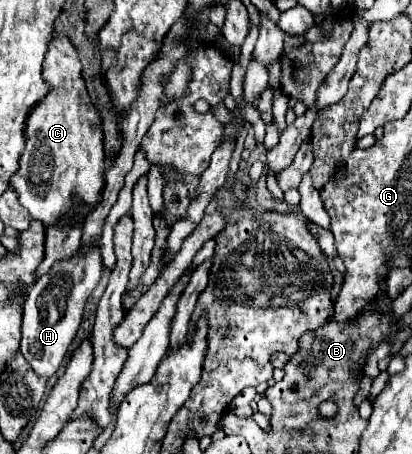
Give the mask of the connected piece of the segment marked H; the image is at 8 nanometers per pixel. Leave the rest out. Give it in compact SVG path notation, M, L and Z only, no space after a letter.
M96 241L96 245L90 245L86 251L78 249L72 259L52 265L52 269L44 273L28 291L28 299L24 303L20 353L30 363L36 375L52 377L62 365L62 359L66 357L70 343L82 323L86 299L98 285L102 269L102 253Z

